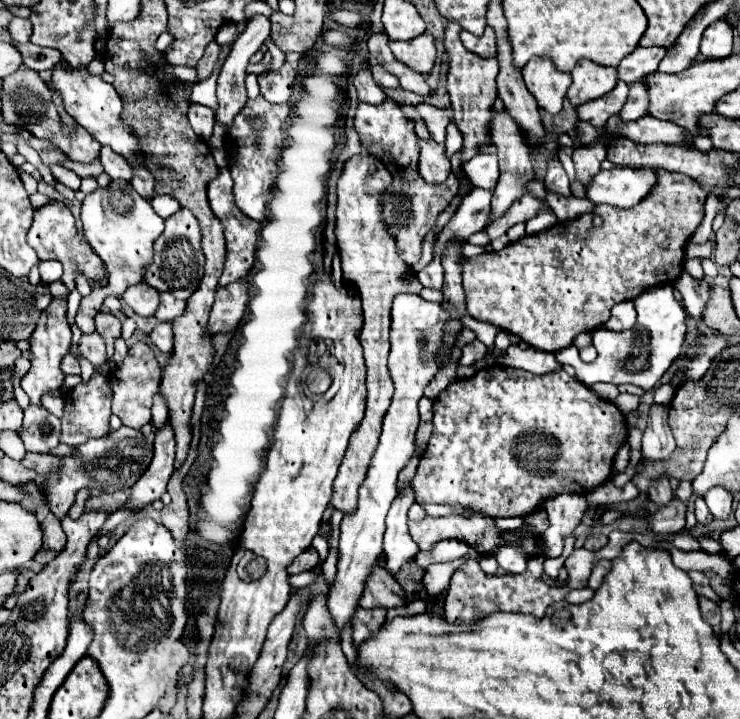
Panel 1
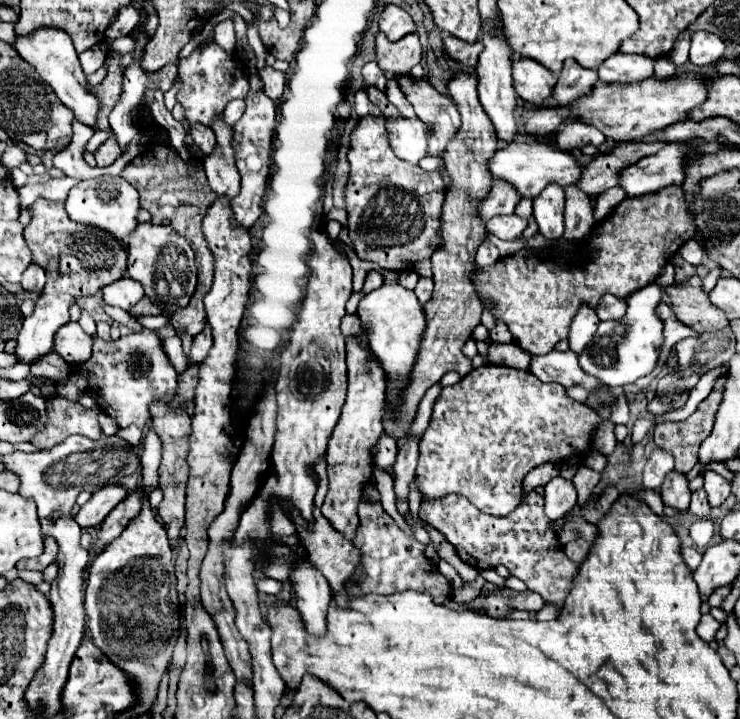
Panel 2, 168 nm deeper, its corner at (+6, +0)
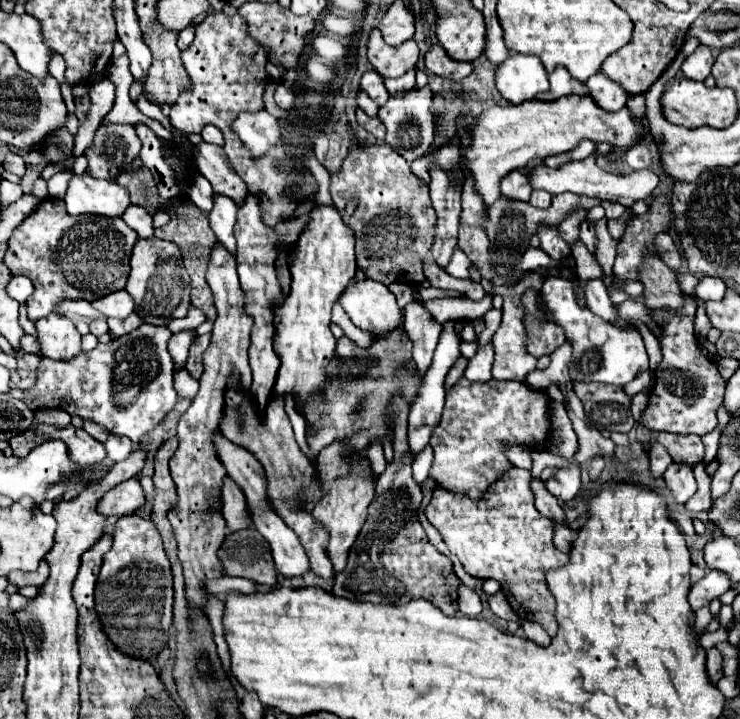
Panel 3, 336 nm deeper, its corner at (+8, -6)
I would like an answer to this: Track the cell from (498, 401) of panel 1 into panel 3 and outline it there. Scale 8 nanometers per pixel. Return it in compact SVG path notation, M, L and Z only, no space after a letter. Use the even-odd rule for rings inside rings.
M460 378L448 392L446 392L446 406L442 412L440 424L432 432L430 446L434 450L434 462L430 468L430 478L444 486L444 490L452 490L456 494L468 494L468 498L478 500L484 496L484 490L500 480L504 472L512 468L510 460L506 458L508 446L524 446L530 450L546 450L550 444L552 432L552 416L550 416L550 402L544 390L530 388L524 382L470 382Z

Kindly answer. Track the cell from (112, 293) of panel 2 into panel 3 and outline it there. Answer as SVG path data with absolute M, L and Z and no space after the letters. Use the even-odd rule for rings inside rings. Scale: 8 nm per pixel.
M118 290L118 292L110 292L104 298L98 298L92 302L92 306L96 310L100 310L106 316L114 316L114 318L126 318L134 312L134 302L132 296L126 290Z

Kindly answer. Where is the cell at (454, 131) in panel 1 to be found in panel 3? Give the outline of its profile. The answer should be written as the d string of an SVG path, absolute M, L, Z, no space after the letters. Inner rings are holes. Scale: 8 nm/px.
M564 96L552 102L544 100L528 100L520 106L506 106L506 108L490 108L486 110L478 120L472 130L472 146L468 150L460 150L456 142L452 146L444 146L436 154L417 158L411 165L411 171L416 176L420 176L424 182L430 182L428 176L428 162L434 160L442 168L450 166L452 162L460 162L460 156L464 154L468 158L468 168L472 170L476 178L476 190L484 196L486 206L492 206L500 198L500 180L516 170L528 166L528 162L544 160L546 156L568 152L578 146L580 140L588 138L594 142L606 142L610 146L620 146L620 148L632 148L642 142L642 132L644 124L630 112L628 106L618 110L616 114L608 114L608 110L600 110L596 102L592 102L592 96ZM440 152L446 152L444 158L440 158Z

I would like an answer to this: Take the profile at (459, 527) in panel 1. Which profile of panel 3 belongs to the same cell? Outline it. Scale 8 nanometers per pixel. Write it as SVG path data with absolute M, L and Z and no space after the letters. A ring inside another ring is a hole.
M510 468L486 490L486 496L480 502L474 502L468 496L452 494L438 486L430 504L424 508L424 514L442 534L448 550L462 562L470 576L498 580L512 610L522 620L542 624L542 628L554 636L558 626L556 600L548 590L544 574L550 568L568 564L570 558L554 546L554 524L536 510L530 480L530 470Z

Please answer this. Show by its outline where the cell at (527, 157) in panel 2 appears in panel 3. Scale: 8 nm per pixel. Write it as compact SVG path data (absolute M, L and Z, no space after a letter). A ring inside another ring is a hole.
M597 153L590 155L586 160L580 162L568 162L562 164L558 168L548 168L544 166L544 162L536 164L534 168L528 168L528 182L532 188L536 190L546 190L550 194L562 194L562 192L574 192L574 194L586 194L586 196L596 196L600 200L610 200L610 202L620 202L626 208L630 208L630 204L634 200L646 200L650 198L652 190L658 184L658 176L650 170L638 170L626 176L616 176L616 174L608 174L604 170L600 170L596 166Z

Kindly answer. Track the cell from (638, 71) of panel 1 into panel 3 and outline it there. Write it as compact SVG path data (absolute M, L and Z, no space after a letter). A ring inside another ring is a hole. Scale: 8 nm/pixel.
M602 72L588 78L586 84L588 84L590 96L596 100L596 104L608 112L620 110L626 104L626 100L630 98L630 94L618 82L612 82L612 78L608 78Z

